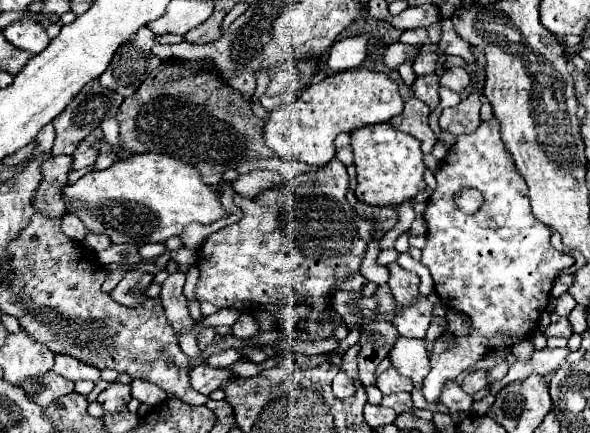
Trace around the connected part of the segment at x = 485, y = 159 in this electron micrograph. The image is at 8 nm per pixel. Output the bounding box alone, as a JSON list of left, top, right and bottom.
[422,119,574,401]

